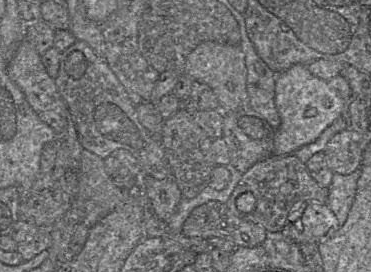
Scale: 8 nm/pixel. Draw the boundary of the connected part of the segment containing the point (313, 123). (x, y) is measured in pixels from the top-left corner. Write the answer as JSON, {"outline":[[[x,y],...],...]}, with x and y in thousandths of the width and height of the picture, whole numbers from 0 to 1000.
{"outline":[[[795,235],[744,276],[741,386],[757,434],[757,452],[741,474],[736,570],[765,574],[790,566],[814,537],[846,522],[881,467],[919,426],[933,379],[906,335],[884,316],[881,298],[841,276],[825,239]]]}

